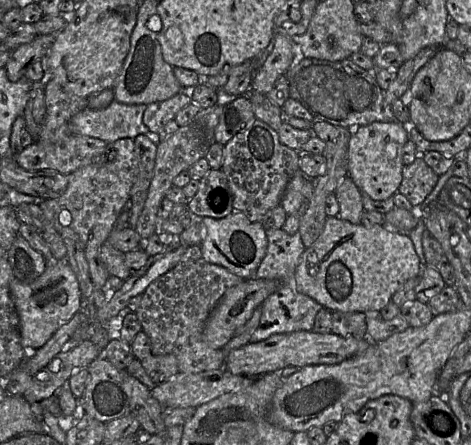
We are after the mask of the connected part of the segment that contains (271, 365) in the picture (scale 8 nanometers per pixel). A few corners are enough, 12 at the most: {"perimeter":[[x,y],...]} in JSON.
{"perimeter":[[312,330],[229,352],[224,369],[264,375],[334,365],[373,342]]}

